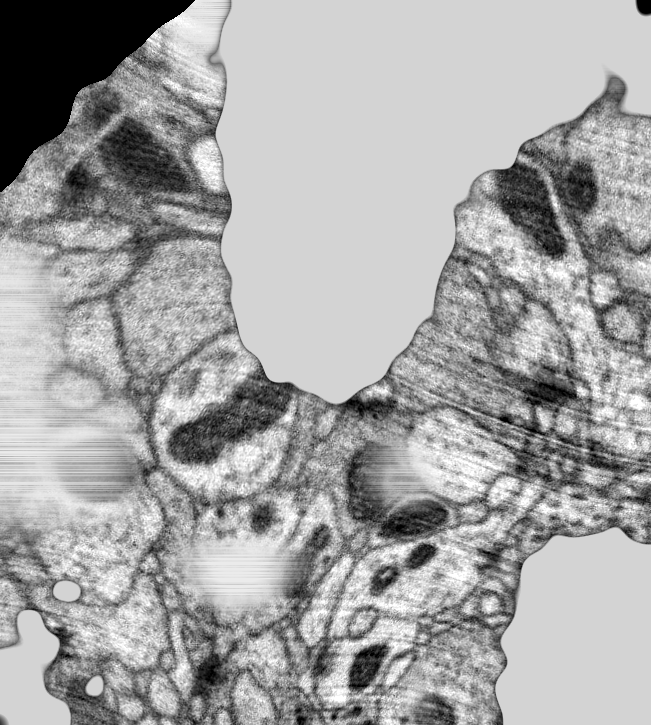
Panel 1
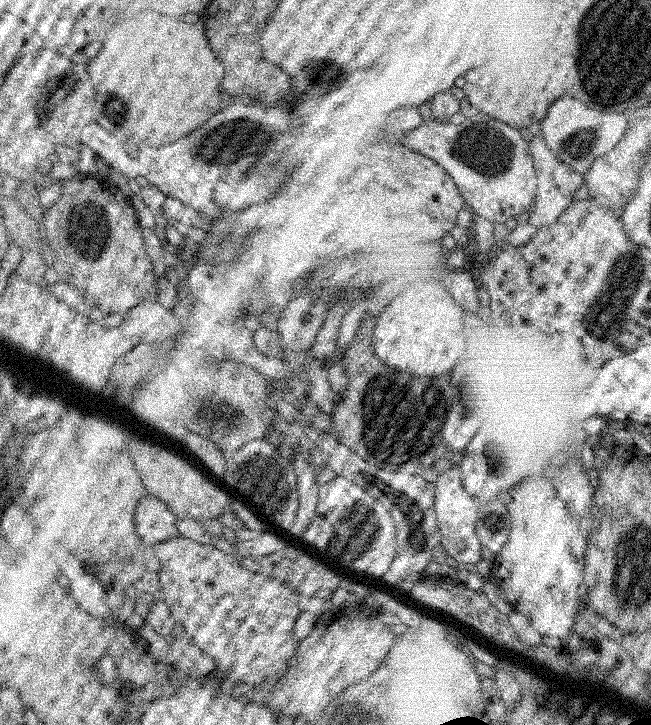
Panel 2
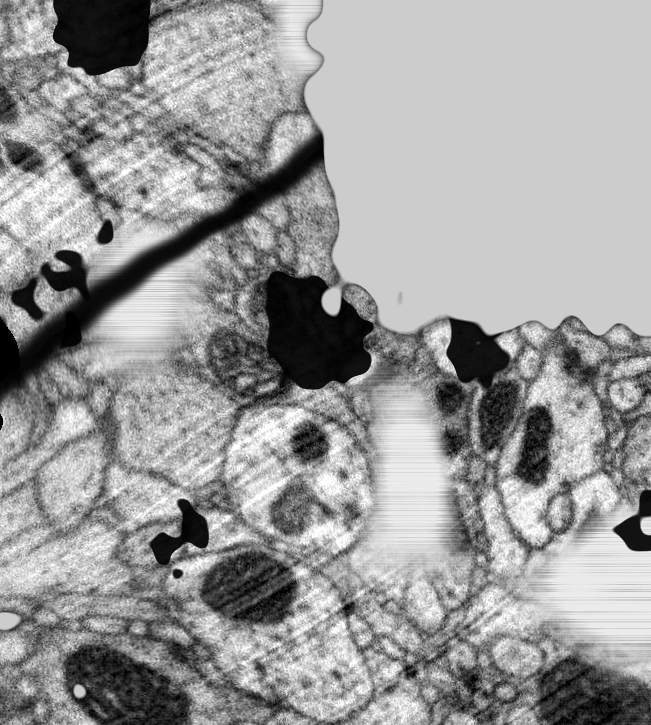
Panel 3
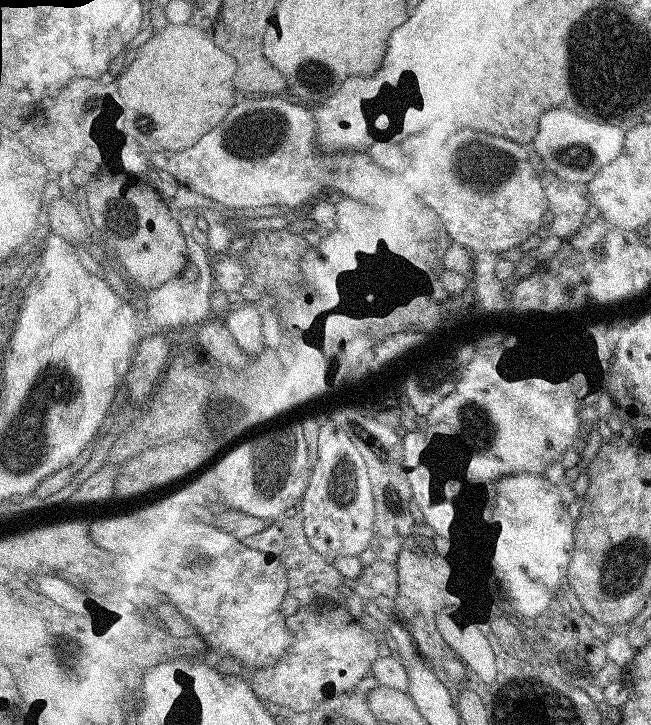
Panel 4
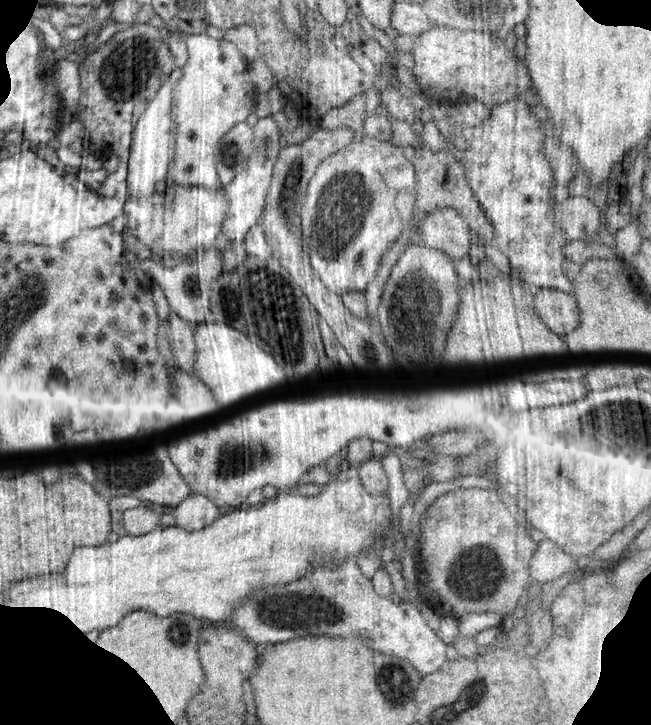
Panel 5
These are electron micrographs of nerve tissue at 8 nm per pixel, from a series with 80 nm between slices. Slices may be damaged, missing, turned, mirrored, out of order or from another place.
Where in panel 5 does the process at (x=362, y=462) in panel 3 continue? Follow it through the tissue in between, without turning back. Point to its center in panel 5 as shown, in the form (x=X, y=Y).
(x=417, y=302)

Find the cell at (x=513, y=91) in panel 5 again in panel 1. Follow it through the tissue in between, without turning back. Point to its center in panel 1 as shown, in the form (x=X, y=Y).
(x=129, y=636)

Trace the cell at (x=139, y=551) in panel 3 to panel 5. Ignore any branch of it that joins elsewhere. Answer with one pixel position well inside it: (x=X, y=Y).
(x=557, y=309)

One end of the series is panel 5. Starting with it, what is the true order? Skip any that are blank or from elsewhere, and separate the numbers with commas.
5, 2, 4, 1, 3

